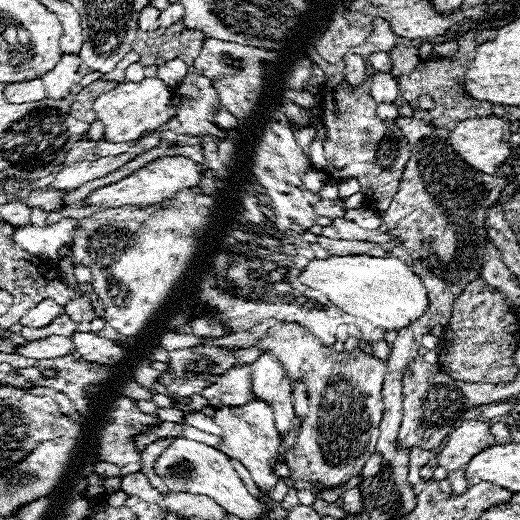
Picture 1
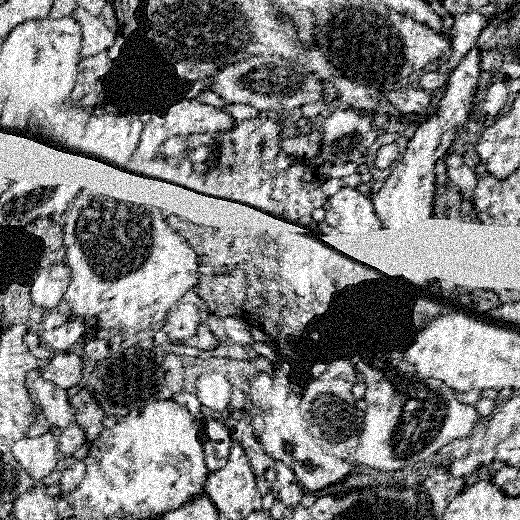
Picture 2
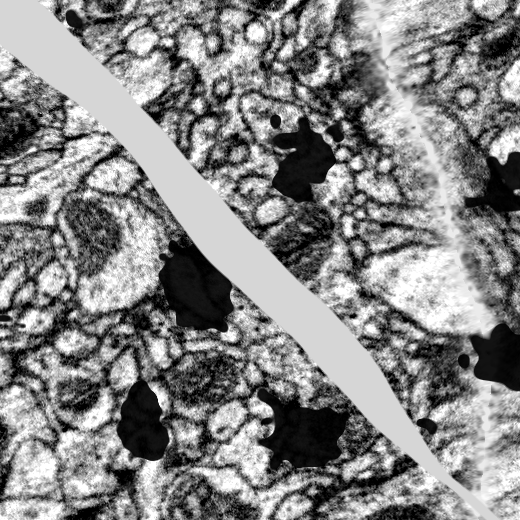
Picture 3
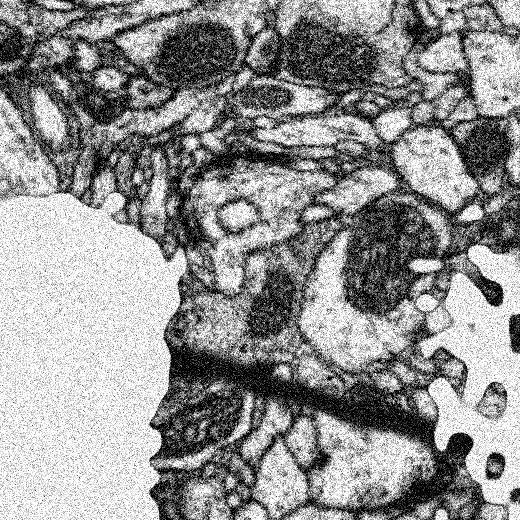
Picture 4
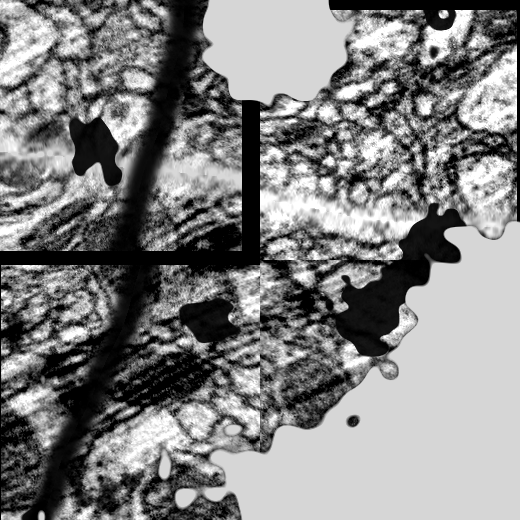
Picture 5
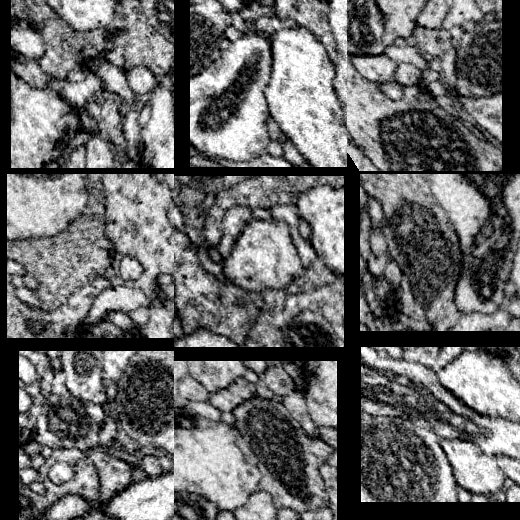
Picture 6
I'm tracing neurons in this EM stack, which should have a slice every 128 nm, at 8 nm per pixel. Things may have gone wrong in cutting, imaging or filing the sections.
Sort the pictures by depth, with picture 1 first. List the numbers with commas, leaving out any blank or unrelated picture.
1, 3, 5, 6, 2, 4

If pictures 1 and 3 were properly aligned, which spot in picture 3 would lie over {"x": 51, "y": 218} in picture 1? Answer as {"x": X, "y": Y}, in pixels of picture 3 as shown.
{"x": 36, "y": 187}

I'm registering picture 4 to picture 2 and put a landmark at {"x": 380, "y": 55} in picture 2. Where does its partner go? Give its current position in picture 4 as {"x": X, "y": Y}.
{"x": 179, "y": 62}

